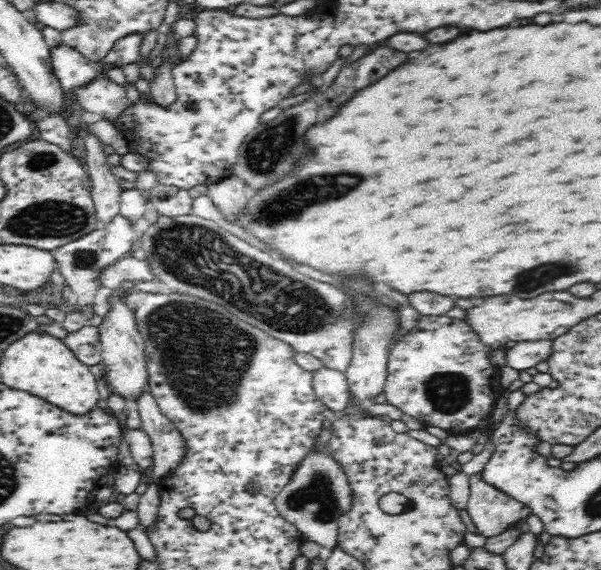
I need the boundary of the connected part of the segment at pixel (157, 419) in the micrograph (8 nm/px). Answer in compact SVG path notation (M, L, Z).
M144 391L144 394L141 394L136 400L136 408L141 416L141 428L148 433L153 444L153 468L150 479L151 482L160 484L161 479L175 471L181 463L180 460L185 457L185 440L173 422L165 417L163 411L159 409L152 393Z

